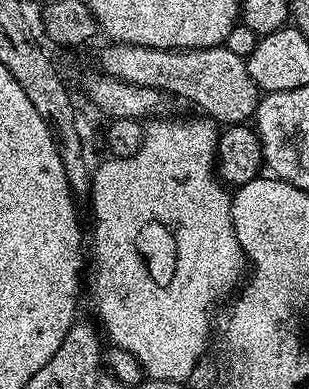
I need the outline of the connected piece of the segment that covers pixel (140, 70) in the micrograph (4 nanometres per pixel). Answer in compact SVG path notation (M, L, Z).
M120 43L106 46L101 53L100 68L110 77L117 77L129 85L160 89L174 98L182 97L197 108L194 110L222 126L248 122L256 114L259 90L251 75L247 75L245 58L227 51L224 45L184 51L149 49L146 45Z

